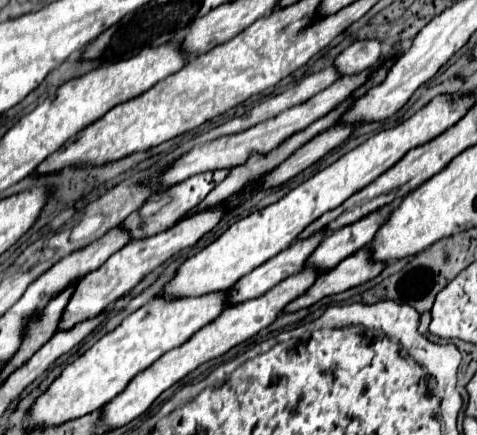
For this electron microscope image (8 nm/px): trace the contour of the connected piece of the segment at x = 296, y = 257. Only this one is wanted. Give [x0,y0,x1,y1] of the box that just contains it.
[228,232,324,306]

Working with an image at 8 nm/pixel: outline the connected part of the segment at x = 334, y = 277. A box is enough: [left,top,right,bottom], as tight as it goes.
[284,250,384,312]

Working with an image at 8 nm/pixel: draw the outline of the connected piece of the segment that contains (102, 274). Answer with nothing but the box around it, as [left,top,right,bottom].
[58,204,226,330]

